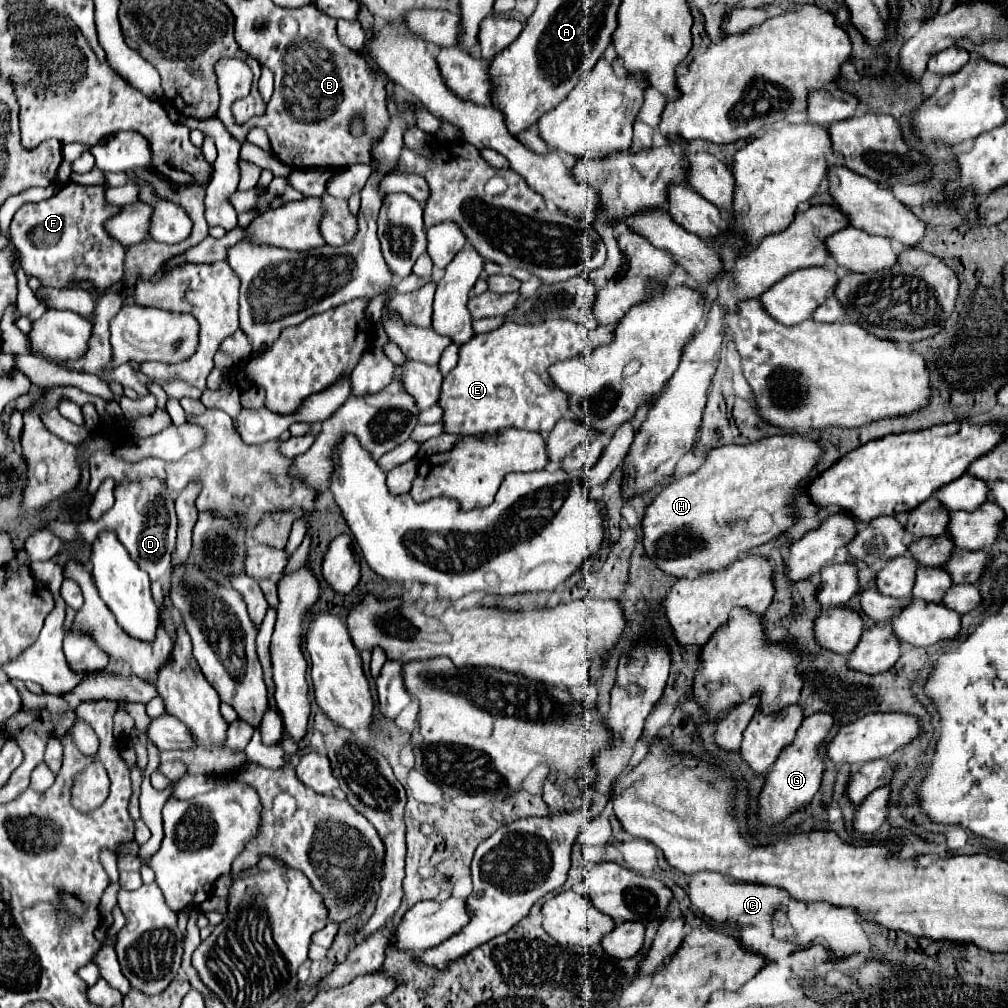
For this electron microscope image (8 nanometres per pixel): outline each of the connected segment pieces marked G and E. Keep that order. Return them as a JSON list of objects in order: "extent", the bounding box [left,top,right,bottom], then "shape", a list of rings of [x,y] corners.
[{"extent":[759,713,835,825],"shape":[[[813,713],[805,717],[801,729],[797,731],[795,741],[789,749],[781,753],[781,757],[771,765],[767,773],[767,783],[759,797],[759,815],[767,825],[781,823],[787,815],[807,805],[821,787],[823,771],[825,771],[825,739],[833,727],[835,719],[831,713]]]},{"extent":[439,319,615,433],"shape":[[[549,319],[539,325],[517,325],[517,323],[503,323],[495,331],[475,335],[469,343],[461,345],[459,363],[457,367],[445,377],[439,405],[445,409],[443,423],[447,433],[481,433],[481,431],[499,431],[499,429],[527,429],[537,433],[549,433],[553,425],[569,415],[569,403],[565,401],[565,393],[561,393],[549,381],[549,365],[557,361],[565,361],[569,357],[587,353],[589,349],[597,349],[597,345],[609,345],[613,339],[615,325],[607,325],[601,329],[585,329],[575,321],[565,319]]]}]

